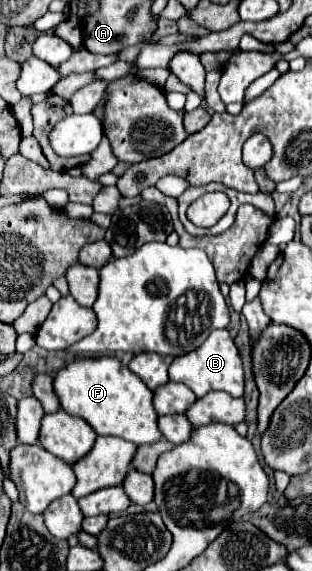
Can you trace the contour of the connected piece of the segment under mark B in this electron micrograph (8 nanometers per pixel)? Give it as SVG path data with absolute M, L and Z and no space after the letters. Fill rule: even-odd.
M213 330L197 350L177 356L169 366L169 380L189 386L195 396L203 396L211 390L223 390L231 396L243 396L243 364L229 332Z

